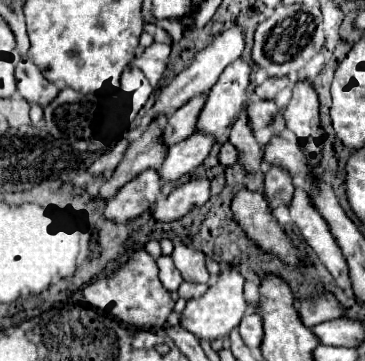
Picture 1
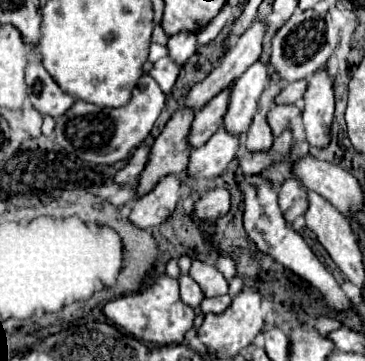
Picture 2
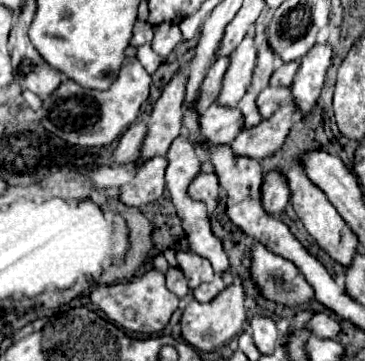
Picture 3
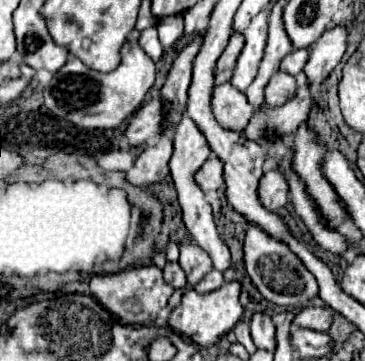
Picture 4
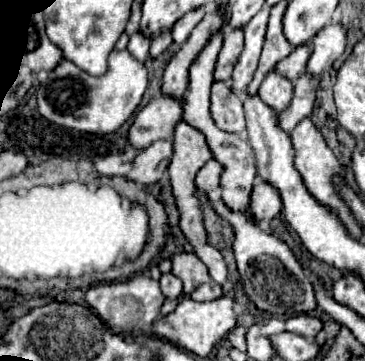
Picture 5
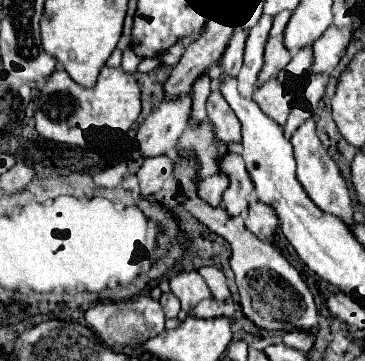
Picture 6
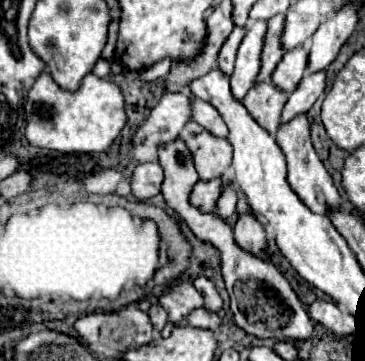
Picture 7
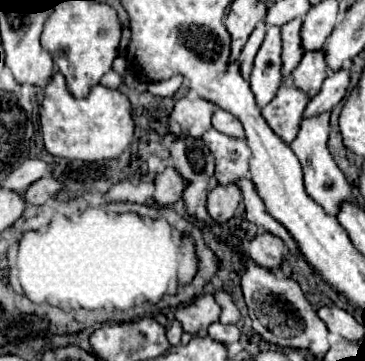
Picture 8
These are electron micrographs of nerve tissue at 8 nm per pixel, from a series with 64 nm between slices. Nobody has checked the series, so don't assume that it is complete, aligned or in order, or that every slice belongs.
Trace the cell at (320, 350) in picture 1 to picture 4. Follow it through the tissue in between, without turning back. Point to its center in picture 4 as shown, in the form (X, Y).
(308, 344)

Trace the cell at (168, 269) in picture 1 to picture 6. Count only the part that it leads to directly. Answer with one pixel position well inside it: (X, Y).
(171, 304)

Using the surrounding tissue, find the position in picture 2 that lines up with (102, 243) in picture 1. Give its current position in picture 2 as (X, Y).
(121, 256)

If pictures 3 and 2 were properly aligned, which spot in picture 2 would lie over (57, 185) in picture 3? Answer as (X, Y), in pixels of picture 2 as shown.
(70, 202)

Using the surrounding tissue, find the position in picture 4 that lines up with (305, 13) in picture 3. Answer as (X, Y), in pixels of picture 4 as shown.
(314, 4)

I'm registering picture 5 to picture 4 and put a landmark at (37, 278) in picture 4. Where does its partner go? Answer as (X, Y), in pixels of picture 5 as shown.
(32, 283)

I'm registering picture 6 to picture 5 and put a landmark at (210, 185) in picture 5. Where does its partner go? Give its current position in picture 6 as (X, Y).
(209, 198)

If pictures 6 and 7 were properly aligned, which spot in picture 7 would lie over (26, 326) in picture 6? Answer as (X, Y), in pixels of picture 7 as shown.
(17, 334)

